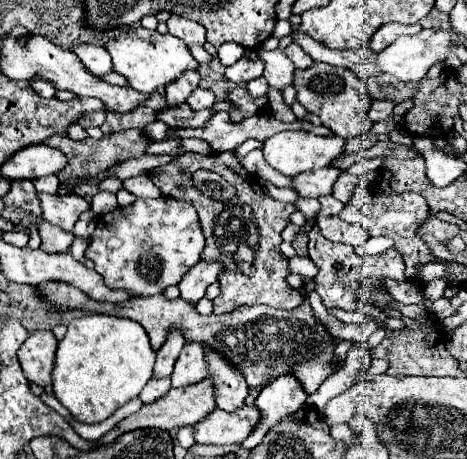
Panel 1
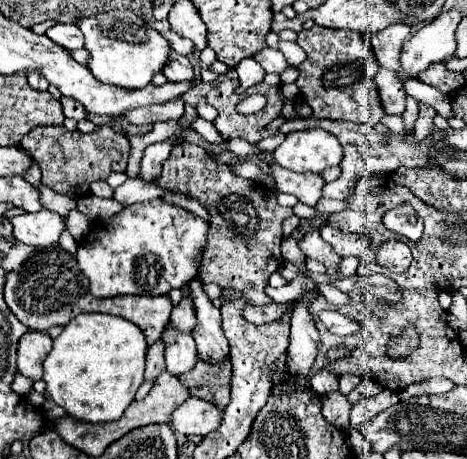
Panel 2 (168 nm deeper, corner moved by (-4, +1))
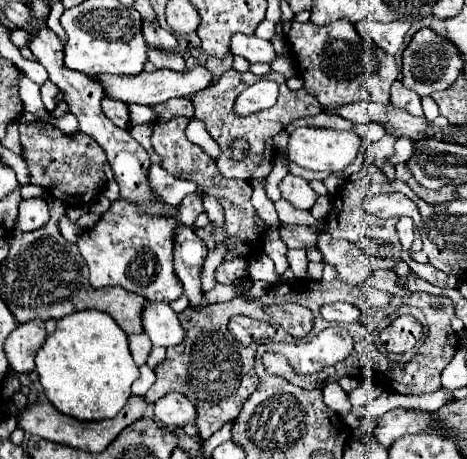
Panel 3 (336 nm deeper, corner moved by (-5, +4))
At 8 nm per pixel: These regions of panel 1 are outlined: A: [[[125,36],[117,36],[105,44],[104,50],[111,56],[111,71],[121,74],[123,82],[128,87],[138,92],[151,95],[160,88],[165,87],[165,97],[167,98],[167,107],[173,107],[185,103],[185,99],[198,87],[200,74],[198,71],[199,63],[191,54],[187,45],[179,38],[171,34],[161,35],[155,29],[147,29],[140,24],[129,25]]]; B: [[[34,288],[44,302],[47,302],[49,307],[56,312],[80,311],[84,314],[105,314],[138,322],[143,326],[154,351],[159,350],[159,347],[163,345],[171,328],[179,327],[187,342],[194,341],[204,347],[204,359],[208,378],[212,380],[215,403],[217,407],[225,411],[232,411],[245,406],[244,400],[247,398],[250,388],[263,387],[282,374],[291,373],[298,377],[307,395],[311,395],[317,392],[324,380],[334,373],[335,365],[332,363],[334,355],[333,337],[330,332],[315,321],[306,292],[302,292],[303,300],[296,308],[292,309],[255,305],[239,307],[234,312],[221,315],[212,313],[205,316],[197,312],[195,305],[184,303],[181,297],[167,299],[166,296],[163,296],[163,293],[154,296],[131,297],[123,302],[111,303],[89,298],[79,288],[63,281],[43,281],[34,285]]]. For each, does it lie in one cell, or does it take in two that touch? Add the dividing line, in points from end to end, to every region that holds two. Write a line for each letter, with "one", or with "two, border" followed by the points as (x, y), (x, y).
A: two, border (197, 70), (186, 69), (163, 86)
B: two, border (204, 347), (212, 347), (226, 357), (240, 371), (250, 387)

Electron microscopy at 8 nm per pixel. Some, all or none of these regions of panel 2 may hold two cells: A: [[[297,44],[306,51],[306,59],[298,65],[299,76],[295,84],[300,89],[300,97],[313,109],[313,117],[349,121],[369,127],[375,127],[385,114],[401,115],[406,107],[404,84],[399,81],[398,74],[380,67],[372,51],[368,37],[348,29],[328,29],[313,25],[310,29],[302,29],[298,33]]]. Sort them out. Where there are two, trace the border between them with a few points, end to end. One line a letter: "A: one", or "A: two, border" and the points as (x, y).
A: two, border (380, 67), (374, 75), (374, 82), (380, 104), (385, 113)

